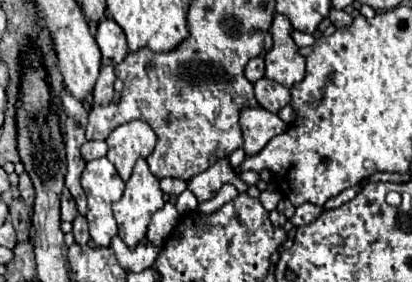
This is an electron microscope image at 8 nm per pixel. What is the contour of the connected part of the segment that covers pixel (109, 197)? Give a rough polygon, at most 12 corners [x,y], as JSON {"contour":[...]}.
{"contour":[[106,157],[86,163],[86,219],[98,247],[110,247],[118,225],[110,207],[124,181]]}

